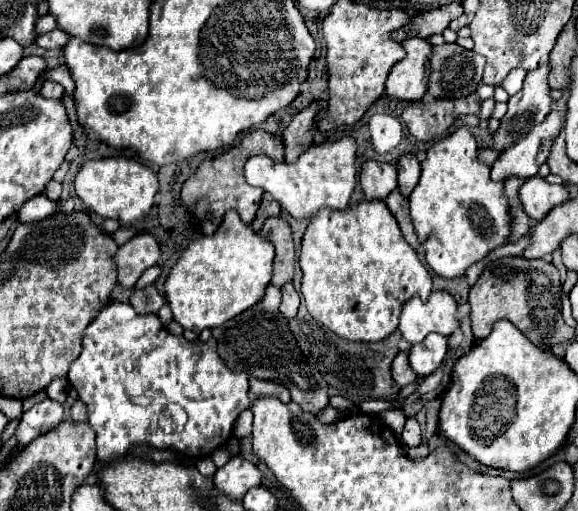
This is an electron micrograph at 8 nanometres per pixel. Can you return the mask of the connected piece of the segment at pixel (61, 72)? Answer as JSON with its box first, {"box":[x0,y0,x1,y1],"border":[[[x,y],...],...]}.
{"box":[41,66,73,96],"border":[[[59,66],[55,70],[45,70],[41,74],[41,80],[47,80],[47,78],[59,82],[61,86],[65,86],[65,90],[69,92],[69,96],[73,96],[73,80],[71,80],[71,74],[69,74],[69,70],[65,66]]]}

